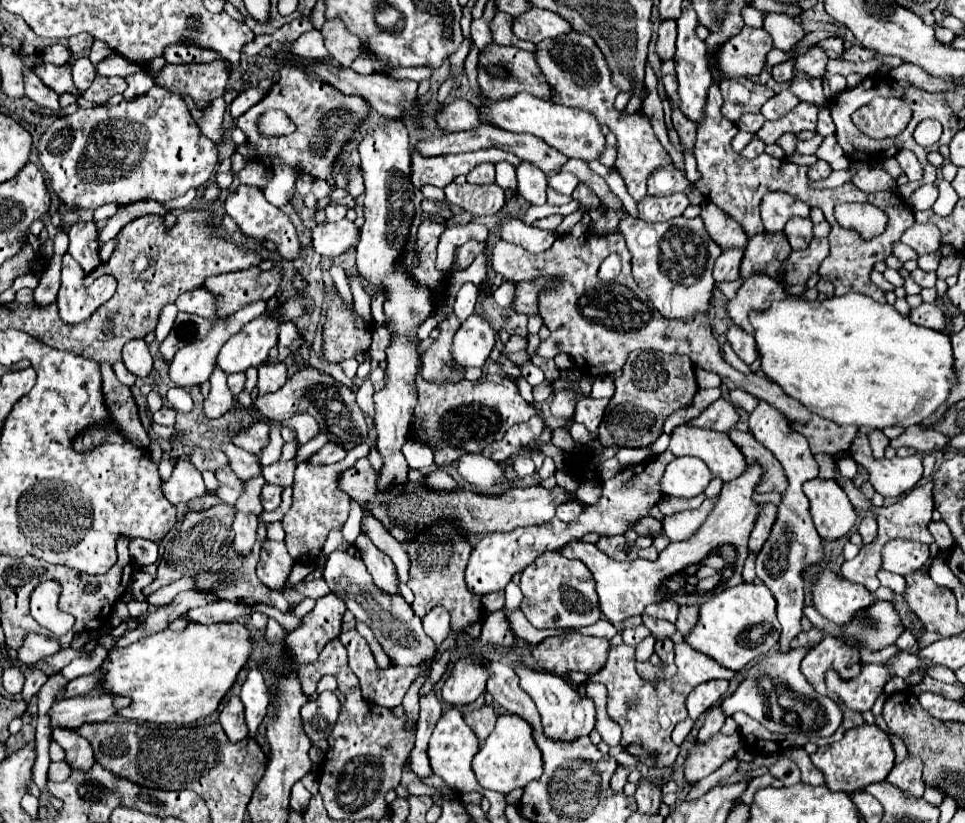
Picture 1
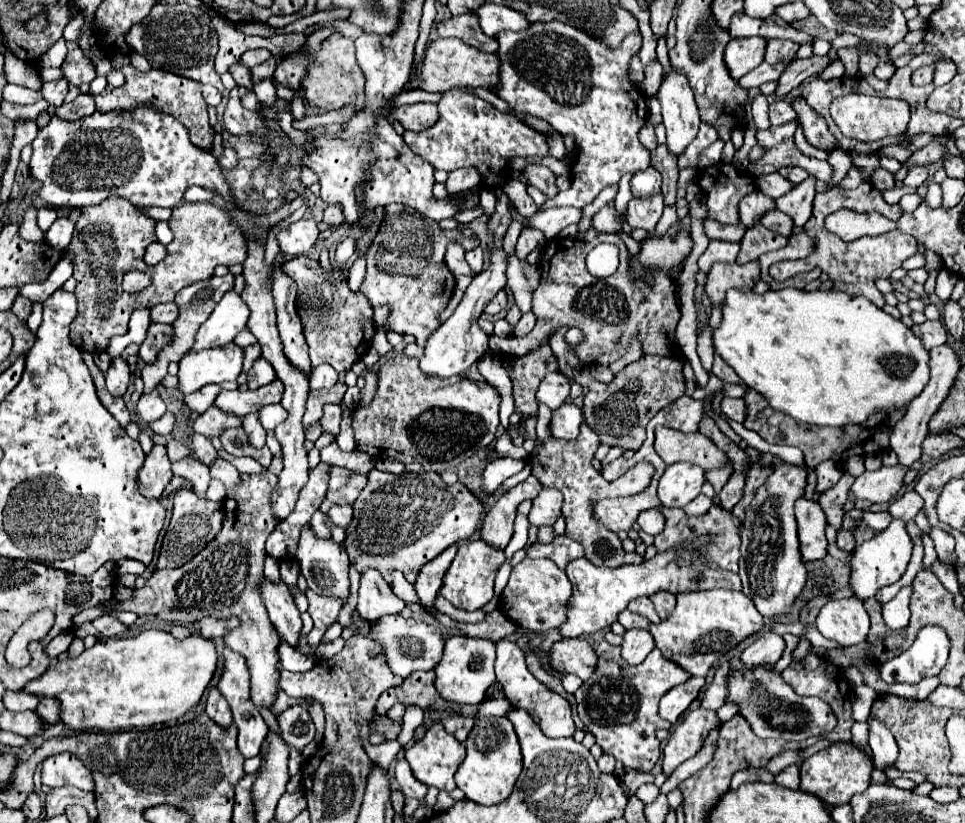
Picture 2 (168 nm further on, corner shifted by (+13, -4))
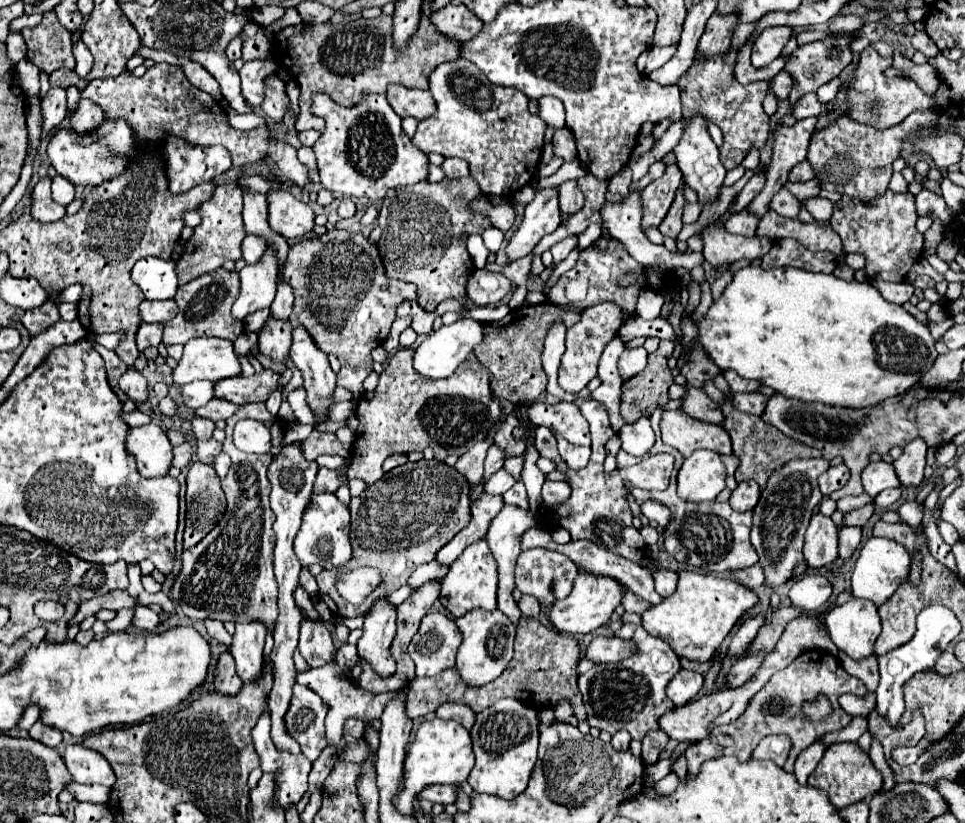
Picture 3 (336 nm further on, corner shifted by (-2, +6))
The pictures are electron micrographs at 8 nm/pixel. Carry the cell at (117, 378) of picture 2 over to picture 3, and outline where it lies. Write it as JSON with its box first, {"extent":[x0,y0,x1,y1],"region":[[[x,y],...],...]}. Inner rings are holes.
{"extent":[119,367,149,403],"region":[[[131,367],[125,375],[121,375],[121,379],[119,379],[119,389],[121,389],[123,393],[127,393],[127,397],[133,399],[135,403],[145,403],[145,401],[147,401],[147,395],[149,395],[145,377],[143,377],[137,369],[133,369],[133,367]]]}

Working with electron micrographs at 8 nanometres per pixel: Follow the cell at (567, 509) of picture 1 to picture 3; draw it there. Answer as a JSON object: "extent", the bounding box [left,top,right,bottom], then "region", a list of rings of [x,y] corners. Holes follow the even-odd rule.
{"extent":[543,481,571,509],"region":[[[545,481],[543,485],[543,501],[547,505],[547,509],[553,509],[555,505],[559,505],[563,499],[567,499],[567,495],[571,493],[571,487],[563,481]]]}

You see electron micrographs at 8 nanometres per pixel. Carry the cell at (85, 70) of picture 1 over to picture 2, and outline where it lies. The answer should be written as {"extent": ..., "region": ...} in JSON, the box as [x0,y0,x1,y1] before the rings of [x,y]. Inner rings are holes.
{"extent":[42,79,68,105],"region":[[[58,79],[58,81],[48,81],[42,85],[42,95],[48,103],[52,105],[62,105],[64,97],[68,93],[68,81],[66,79]]]}

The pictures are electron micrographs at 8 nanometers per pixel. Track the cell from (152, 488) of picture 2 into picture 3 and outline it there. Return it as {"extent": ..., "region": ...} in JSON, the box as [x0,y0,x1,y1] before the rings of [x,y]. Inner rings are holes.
{"extent":[125,421,173,477],"region":[[[151,421],[149,425],[129,427],[125,445],[127,445],[127,453],[135,457],[137,471],[143,477],[167,475],[171,467],[173,447],[159,425]]]}

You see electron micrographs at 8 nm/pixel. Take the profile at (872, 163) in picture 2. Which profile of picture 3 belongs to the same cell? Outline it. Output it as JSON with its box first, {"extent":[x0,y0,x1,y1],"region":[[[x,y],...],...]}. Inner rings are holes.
{"extent":[807,109,939,199],"region":[[[929,109],[915,111],[903,123],[887,131],[875,131],[873,127],[857,123],[849,117],[841,117],[835,125],[813,135],[807,161],[815,169],[817,173],[815,177],[819,179],[821,189],[839,191],[841,195],[847,195],[853,199],[875,199],[875,195],[883,195],[883,191],[887,191],[887,185],[893,173],[891,163],[899,157],[899,151],[905,139],[909,139],[913,133],[917,133],[925,125],[935,125],[937,119],[939,115]]]}

